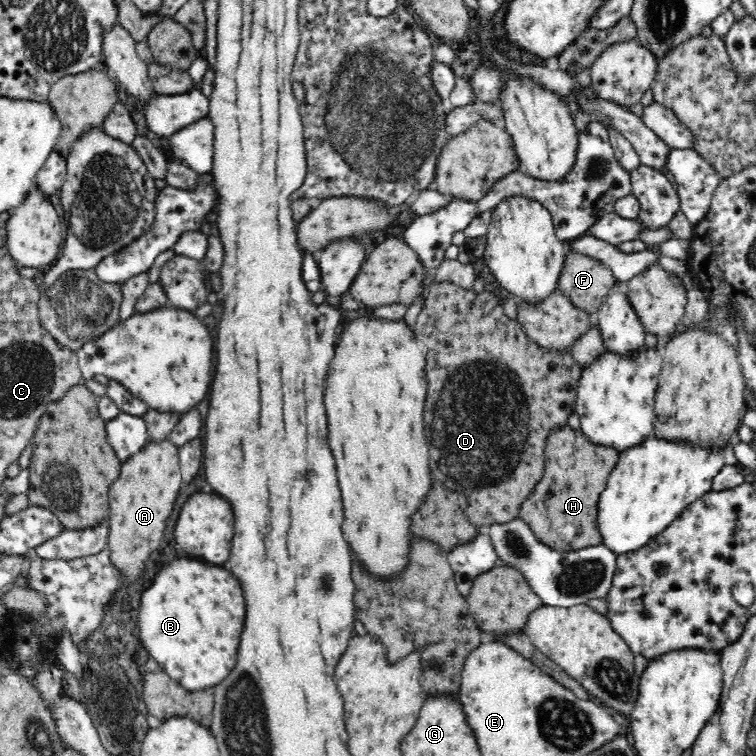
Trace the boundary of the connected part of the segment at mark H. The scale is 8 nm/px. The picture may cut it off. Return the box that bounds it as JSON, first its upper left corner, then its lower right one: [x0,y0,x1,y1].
[520,424,619,554]

